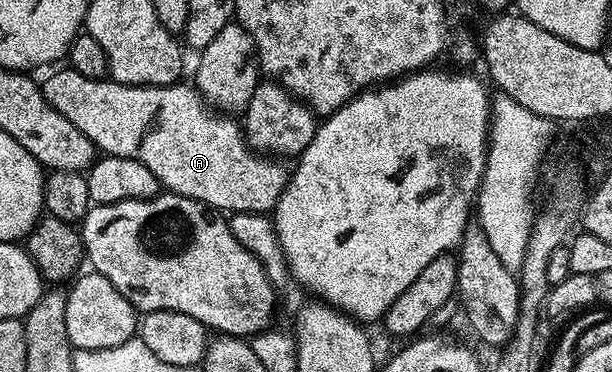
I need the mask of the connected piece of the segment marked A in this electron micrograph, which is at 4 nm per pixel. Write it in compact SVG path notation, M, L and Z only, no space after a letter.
M63 68L57 74L49 76L45 82L42 82L42 93L45 100L53 106L58 112L62 112L62 116L66 116L66 120L70 120L70 124L74 124L74 128L78 128L78 132L82 132L89 140L96 145L97 151L103 152L105 155L113 154L114 156L126 156L130 160L138 160L138 164L146 164L146 168L150 168L150 172L154 172L154 176L158 176L161 187L165 191L173 194L181 194L187 198L198 200L202 204L211 206L217 212L231 212L232 214L268 214L275 211L278 200L282 196L282 192L288 186L290 177L289 167L284 167L283 161L277 160L272 156L265 156L252 149L248 144L247 138L244 137L244 131L241 123L236 122L235 117L229 116L224 112L214 112L213 107L205 102L204 98L197 92L195 85L189 84L187 81L181 80L173 86L127 86L121 82L114 82L108 78L91 78L90 76L82 76L82 72L74 72L71 68Z

